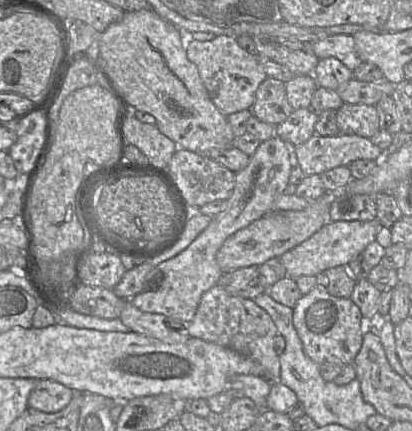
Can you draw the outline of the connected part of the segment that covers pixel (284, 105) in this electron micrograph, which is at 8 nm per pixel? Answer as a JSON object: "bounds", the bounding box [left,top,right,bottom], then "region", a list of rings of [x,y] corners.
{"bounds":[252,77,292,126],"region":[[[267,77],[256,90],[252,114],[262,122],[277,126],[286,120],[292,111],[285,83]]]}

